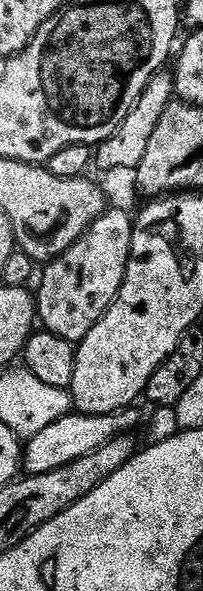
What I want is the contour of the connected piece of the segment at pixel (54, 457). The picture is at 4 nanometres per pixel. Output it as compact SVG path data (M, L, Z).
M130 406L121 412L111 414L99 414L98 416L83 416L70 414L59 418L59 422L51 422L51 426L45 427L39 434L28 437L23 448L23 468L30 476L39 474L51 474L51 470L59 470L78 458L84 458L99 446L107 446L117 436L132 433L133 427L140 422L141 416L136 407Z

